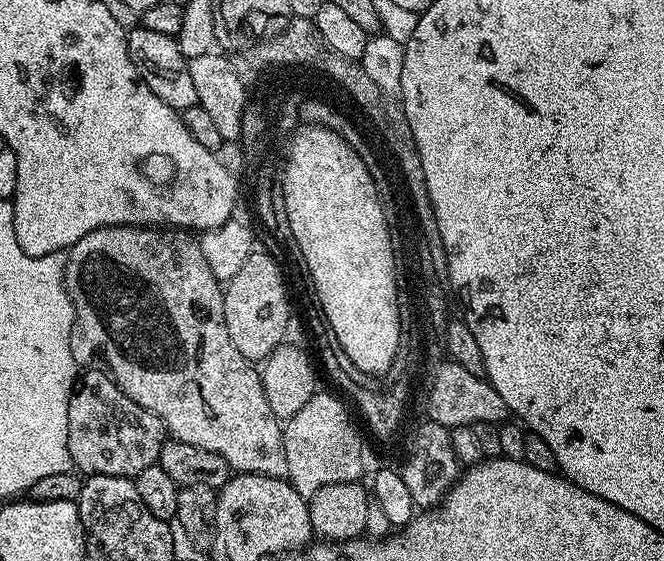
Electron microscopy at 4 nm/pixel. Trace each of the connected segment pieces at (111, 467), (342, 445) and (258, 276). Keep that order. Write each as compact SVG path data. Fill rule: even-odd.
M96 366L79 377L68 403L68 449L72 468L88 476L135 478L146 466L157 463L166 439L164 424L150 410L138 406L112 379Z
M324 390L298 410L284 425L284 449L286 450L286 477L288 483L305 498L311 498L322 486L334 486L336 482L357 482L364 472L364 444L360 432L348 413L348 408L336 396Z
M254 250L250 258L246 258L242 270L224 288L224 313L226 314L226 330L230 330L230 338L238 350L247 360L263 362L275 348L285 343L288 332L288 288L284 285L284 272L280 264L268 252Z

